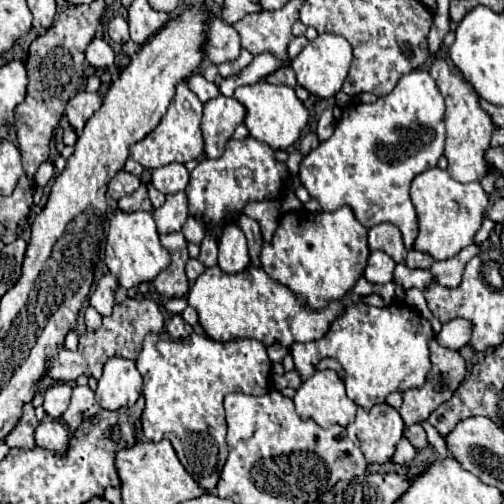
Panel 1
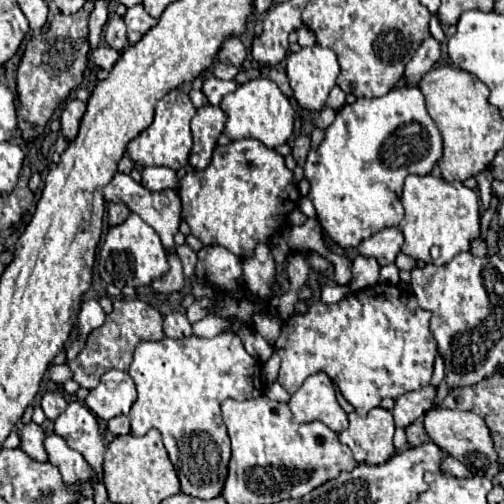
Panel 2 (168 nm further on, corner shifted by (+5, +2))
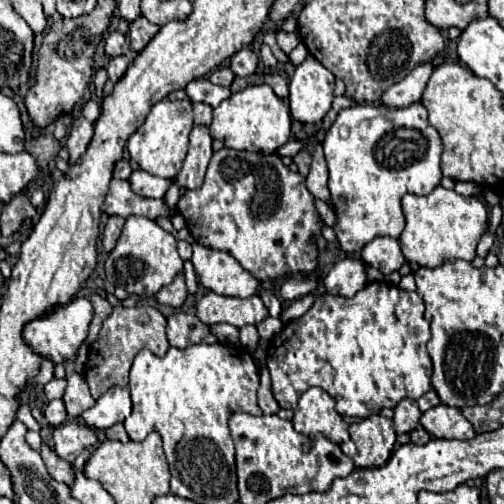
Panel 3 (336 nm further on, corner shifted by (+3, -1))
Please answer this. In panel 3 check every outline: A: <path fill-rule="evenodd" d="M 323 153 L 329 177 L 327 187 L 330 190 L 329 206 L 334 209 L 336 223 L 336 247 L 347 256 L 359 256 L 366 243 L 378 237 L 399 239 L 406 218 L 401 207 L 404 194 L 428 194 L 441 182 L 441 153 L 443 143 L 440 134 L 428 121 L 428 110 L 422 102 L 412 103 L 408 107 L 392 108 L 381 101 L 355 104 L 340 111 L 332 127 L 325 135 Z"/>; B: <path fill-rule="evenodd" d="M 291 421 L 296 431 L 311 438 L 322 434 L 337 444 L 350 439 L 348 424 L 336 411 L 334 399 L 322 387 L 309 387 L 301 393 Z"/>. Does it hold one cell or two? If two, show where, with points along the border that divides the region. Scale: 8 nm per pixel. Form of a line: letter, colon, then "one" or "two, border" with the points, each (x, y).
A: one
B: one

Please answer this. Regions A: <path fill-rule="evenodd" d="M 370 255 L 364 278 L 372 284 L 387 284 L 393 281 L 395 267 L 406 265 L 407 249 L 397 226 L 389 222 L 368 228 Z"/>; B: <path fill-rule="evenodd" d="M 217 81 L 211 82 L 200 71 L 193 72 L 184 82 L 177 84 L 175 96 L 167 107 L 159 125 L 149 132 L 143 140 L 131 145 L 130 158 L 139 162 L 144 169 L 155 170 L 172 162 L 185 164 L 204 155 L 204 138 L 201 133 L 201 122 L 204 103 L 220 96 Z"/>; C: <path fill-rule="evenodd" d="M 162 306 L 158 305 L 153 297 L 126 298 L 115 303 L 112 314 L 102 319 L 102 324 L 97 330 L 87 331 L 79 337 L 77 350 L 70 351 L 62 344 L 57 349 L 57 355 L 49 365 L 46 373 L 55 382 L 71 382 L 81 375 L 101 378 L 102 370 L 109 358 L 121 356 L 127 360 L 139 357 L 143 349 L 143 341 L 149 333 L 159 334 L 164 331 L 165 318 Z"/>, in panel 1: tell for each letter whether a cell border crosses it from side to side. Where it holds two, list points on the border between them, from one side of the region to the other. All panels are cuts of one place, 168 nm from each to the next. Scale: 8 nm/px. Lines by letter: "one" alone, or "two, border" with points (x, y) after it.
A: two, border (370, 251), (382, 249), (397, 264)
B: two, border (185, 81), (186, 85), (203, 103)
C: one

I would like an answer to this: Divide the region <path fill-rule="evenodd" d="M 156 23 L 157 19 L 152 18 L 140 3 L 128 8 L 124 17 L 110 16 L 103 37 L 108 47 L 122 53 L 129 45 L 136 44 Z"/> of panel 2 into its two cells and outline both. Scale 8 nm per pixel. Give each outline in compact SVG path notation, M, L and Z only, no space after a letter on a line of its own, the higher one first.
M142 3L128 8L123 19L127 27L129 45L136 44L136 42L157 23L157 19L152 18L152 16L146 12Z
M117 14L110 16L105 25L103 37L108 47L114 48L118 53L122 53L124 49L127 49L129 47L129 40L123 17Z

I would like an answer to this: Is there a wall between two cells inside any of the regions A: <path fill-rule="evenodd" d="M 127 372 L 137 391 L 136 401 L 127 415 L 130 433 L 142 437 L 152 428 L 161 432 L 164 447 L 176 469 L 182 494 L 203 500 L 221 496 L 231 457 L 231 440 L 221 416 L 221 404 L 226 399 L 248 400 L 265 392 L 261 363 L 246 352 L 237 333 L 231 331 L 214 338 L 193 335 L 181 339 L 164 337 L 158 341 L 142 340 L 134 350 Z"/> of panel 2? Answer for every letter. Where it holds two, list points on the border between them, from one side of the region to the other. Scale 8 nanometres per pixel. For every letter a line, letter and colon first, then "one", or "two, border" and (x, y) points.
A: one

